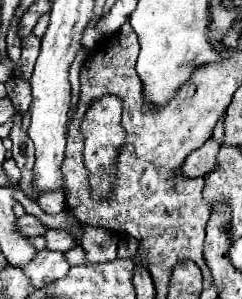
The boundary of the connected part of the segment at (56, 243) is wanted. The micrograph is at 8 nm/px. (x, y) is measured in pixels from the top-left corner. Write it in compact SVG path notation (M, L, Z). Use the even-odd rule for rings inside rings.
M47 230L45 238L47 238L47 246L49 246L51 250L69 252L71 248L75 248L75 246L77 246L75 238L73 238L67 230Z

